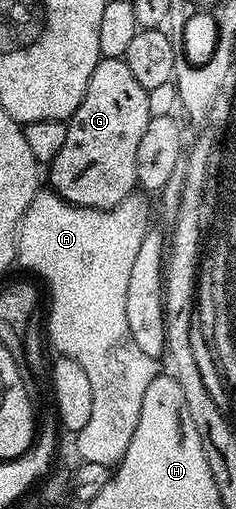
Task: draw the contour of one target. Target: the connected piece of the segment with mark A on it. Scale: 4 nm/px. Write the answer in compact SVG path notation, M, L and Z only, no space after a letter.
M41 188L31 200L25 215L21 217L21 228L17 232L17 262L25 265L29 270L34 270L39 277L45 278L50 292L53 293L53 307L49 310L49 338L53 341L54 348L58 350L56 353L66 358L74 358L79 364L79 368L83 368L83 372L87 372L87 381L91 384L91 420L75 434L78 459L81 462L103 464L110 468L116 467L127 452L127 444L131 444L131 436L135 436L135 428L139 424L139 412L143 408L143 392L147 392L151 380L156 378L159 373L158 359L147 356L147 352L141 351L139 344L135 344L135 340L131 340L131 328L127 328L127 280L131 277L131 267L139 252L139 244L143 244L143 236L151 229L149 202L144 197L148 198L144 193L134 192L128 194L115 208L96 210L95 208L72 206L70 202L65 202L58 194L53 193L52 189Z

